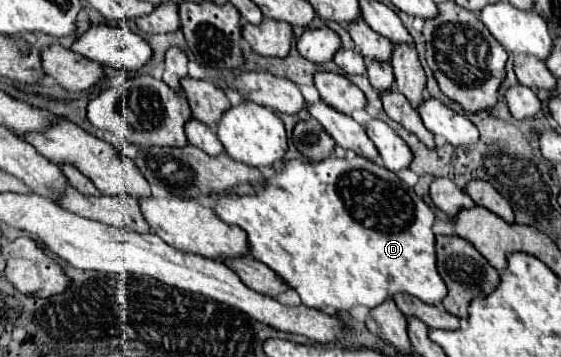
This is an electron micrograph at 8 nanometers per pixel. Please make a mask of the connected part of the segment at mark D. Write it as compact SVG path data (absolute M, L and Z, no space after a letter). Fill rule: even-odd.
M354 157L352 161L346 159L324 159L320 163L306 163L306 161L288 161L284 163L284 169L280 173L276 173L274 177L270 177L266 181L266 185L250 197L236 197L236 195L220 195L216 205L214 205L216 215L230 223L230 225L238 225L248 233L248 243L250 243L250 251L252 255L266 263L272 271L276 271L280 277L284 277L284 281L298 291L300 299L304 305L314 307L314 309L328 309L328 311L349 311L352 317L367 317L372 307L378 307L380 303L384 303L386 299L394 297L396 293L408 293L414 295L418 299L422 299L428 305L440 305L440 301L446 295L446 285L442 281L442 277L438 275L436 269L436 239L432 233L432 225L434 225L434 213L432 209L410 189L406 189L404 181L398 179L392 171L366 161L364 157Z

